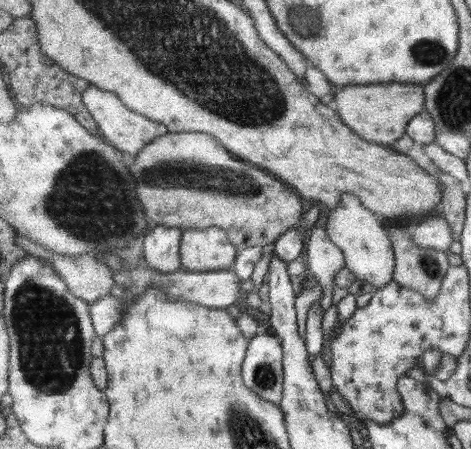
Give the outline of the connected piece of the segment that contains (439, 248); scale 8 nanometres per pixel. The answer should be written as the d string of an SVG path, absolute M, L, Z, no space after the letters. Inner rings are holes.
M430 216L409 228L410 239L419 248L445 253L452 242L450 228L443 217Z

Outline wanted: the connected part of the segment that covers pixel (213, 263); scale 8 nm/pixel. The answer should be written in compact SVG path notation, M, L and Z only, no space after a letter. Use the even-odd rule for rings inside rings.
M212 226L184 229L180 251L184 270L207 272L227 270L235 262L237 250L224 229Z

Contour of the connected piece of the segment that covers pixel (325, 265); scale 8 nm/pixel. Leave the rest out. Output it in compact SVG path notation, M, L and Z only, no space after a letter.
M317 224L309 229L307 246L304 257L305 266L318 282L322 293L319 298L319 307L325 311L331 305L334 274L344 266L344 258L339 248L328 239L325 229Z

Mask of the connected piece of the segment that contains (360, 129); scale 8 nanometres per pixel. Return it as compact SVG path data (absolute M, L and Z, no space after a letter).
M371 83L370 85L345 85L334 93L338 117L364 141L390 146L405 130L405 125L424 109L422 85L407 83Z

